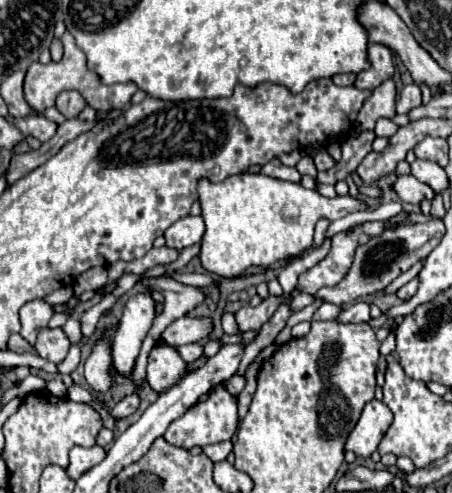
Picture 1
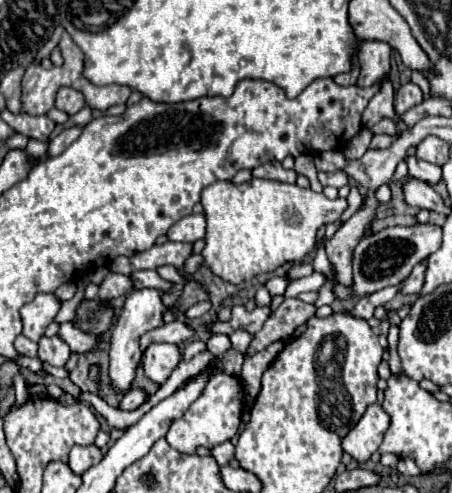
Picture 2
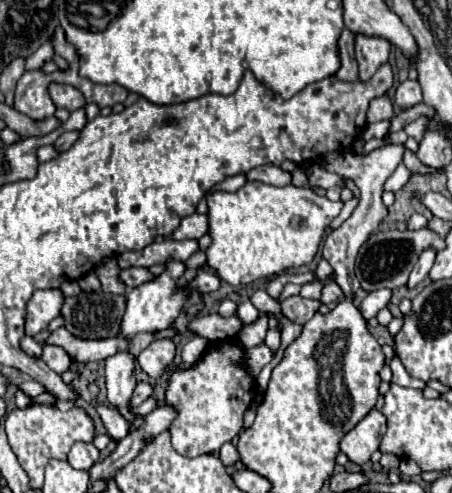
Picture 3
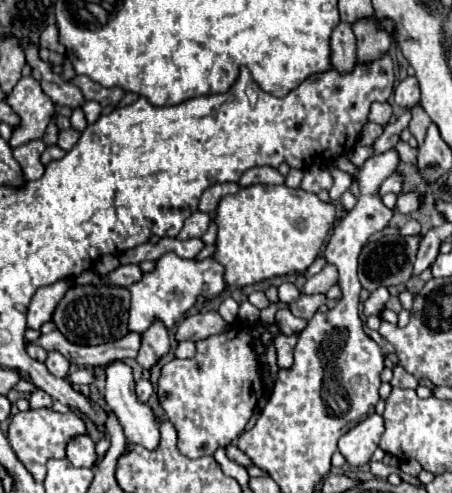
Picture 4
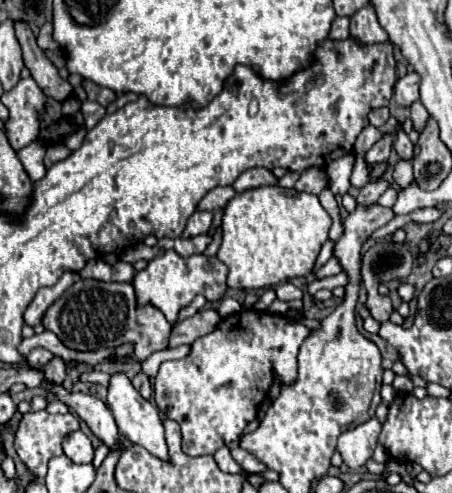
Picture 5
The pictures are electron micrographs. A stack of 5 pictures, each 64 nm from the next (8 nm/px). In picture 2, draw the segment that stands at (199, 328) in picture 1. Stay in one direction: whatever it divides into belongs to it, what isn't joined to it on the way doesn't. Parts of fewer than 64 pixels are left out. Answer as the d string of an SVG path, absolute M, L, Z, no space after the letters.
M172 322L166 326L160 326L152 332L146 332L140 340L140 348L146 350L152 342L170 342L170 344L182 344L188 342L194 336L194 330L186 322Z

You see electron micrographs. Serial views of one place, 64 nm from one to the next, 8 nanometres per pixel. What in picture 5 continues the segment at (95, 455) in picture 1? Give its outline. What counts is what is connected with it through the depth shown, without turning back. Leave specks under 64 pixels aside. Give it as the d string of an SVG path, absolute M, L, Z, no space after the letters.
M72 432L64 440L64 454L74 464L90 464L94 458L94 448L92 448L90 438L84 432Z

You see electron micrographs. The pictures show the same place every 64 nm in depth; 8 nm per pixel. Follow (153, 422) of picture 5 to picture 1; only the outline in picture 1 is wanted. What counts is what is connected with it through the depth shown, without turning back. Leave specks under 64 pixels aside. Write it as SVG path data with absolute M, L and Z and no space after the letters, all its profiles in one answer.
M136 294L126 302L116 338L112 342L114 368L120 374L130 376L140 352L140 344L148 334L154 318L156 318L156 310L150 294Z

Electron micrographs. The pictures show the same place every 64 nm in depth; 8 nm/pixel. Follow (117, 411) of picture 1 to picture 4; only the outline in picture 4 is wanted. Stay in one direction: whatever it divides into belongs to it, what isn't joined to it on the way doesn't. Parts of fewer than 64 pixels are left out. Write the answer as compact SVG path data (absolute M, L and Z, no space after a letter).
M142 378L142 380L136 382L136 396L138 396L140 402L148 402L148 398L152 396L152 392L154 392L154 388L152 388L150 380Z

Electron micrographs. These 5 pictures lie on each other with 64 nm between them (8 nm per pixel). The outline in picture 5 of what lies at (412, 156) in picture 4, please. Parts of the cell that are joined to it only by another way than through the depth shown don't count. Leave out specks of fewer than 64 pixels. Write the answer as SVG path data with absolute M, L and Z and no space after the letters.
M398 126L398 128L400 128L400 132L398 132L396 144L394 144L394 152L396 152L400 158L404 158L404 160L410 160L410 158L414 156L414 146L412 146L410 138L404 134L402 126Z

